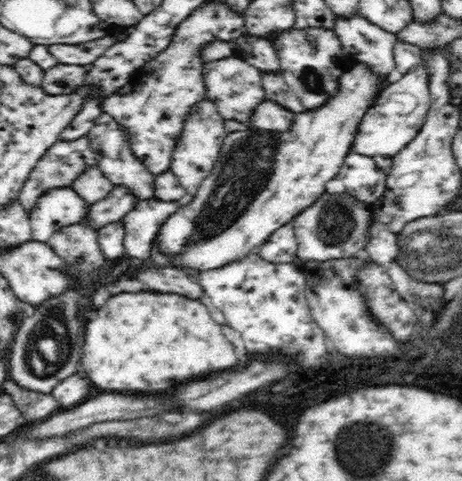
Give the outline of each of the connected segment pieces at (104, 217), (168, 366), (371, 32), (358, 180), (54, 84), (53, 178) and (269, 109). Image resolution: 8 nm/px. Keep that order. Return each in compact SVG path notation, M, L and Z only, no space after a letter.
M115 185L105 199L90 206L86 219L94 229L100 230L110 223L122 221L124 216L136 207L137 202L132 191L122 185Z
M124 292L112 296L106 306L96 310L96 316L86 322L82 334L84 354L82 368L94 386L116 392L144 392L160 394L170 386L178 386L186 380L200 378L212 372L230 370L238 364L234 346L222 334L222 325L215 323L208 308L198 299L176 293Z
M336 15L334 32L340 38L347 61L366 63L383 80L396 68L393 50L397 40L393 32L364 20L362 15Z
M350 152L343 160L337 178L342 180L345 192L372 205L384 194L384 174L373 158Z
M58 63L54 68L44 72L44 82L41 88L54 96L74 94L74 91L78 90L82 84L82 76L86 76L84 72L86 70L82 66Z
M88 136L81 137L73 142L57 141L51 148L48 148L36 166L30 172L28 180L24 183L19 194L19 202L23 205L27 214L30 214L36 208L36 202L39 201L46 191L60 187L71 187L79 174L87 171L88 167L97 166L96 157L90 149L90 139Z
M266 98L262 104L258 104L256 109L252 111L251 124L254 128L266 132L272 132L272 130L274 132L288 132L295 116L295 112Z

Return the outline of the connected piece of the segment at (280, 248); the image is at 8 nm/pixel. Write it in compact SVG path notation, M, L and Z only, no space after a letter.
M286 223L268 235L268 240L265 240L256 252L264 260L274 264L296 262L297 240L292 223Z

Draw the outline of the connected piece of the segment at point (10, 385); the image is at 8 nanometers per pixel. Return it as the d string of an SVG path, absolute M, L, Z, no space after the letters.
M12 378L6 379L2 388L3 392L8 393L10 398L14 400L14 403L20 408L20 412L24 414L24 418L28 422L42 420L58 408L58 402L54 400L52 394L40 394L40 392L22 389Z

